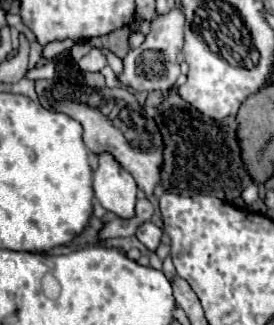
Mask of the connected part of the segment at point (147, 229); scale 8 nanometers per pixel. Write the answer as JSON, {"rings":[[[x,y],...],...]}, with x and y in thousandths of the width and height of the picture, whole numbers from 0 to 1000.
{"rings":[[[518,686],[504,705],[496,705],[496,729],[555,772],[577,766],[584,754],[584,729],[591,729],[591,705],[569,698],[562,686]]]}

